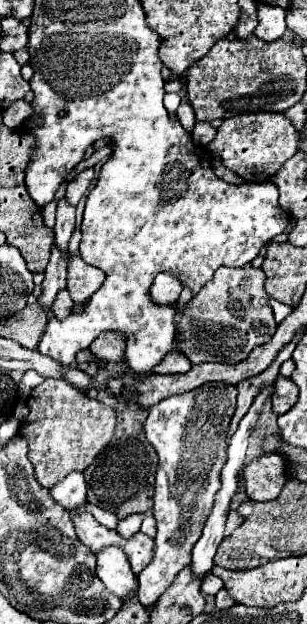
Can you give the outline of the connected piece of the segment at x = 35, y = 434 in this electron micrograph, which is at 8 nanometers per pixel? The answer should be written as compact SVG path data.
M46 379L26 399L30 413L20 421L20 435L28 441L28 459L34 465L36 481L52 489L72 471L84 471L114 437L116 413L112 407L78 391L62 379Z

